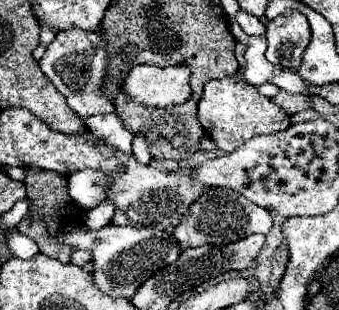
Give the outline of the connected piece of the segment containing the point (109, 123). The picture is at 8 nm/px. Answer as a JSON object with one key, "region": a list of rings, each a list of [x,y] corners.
{"region":[[[116,113],[86,117],[82,121],[90,131],[96,131],[98,135],[102,135],[102,139],[108,139],[108,143],[112,143],[115,149],[132,154],[133,135],[120,123],[120,117]]]}

